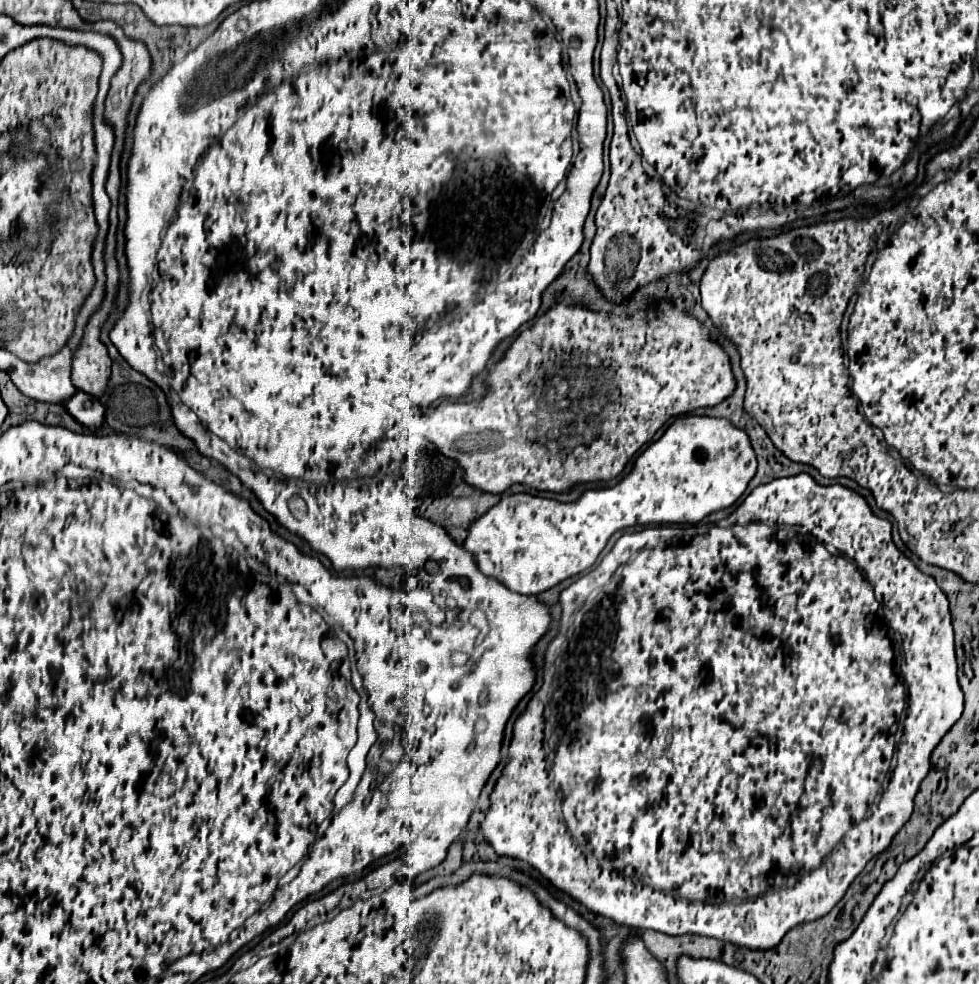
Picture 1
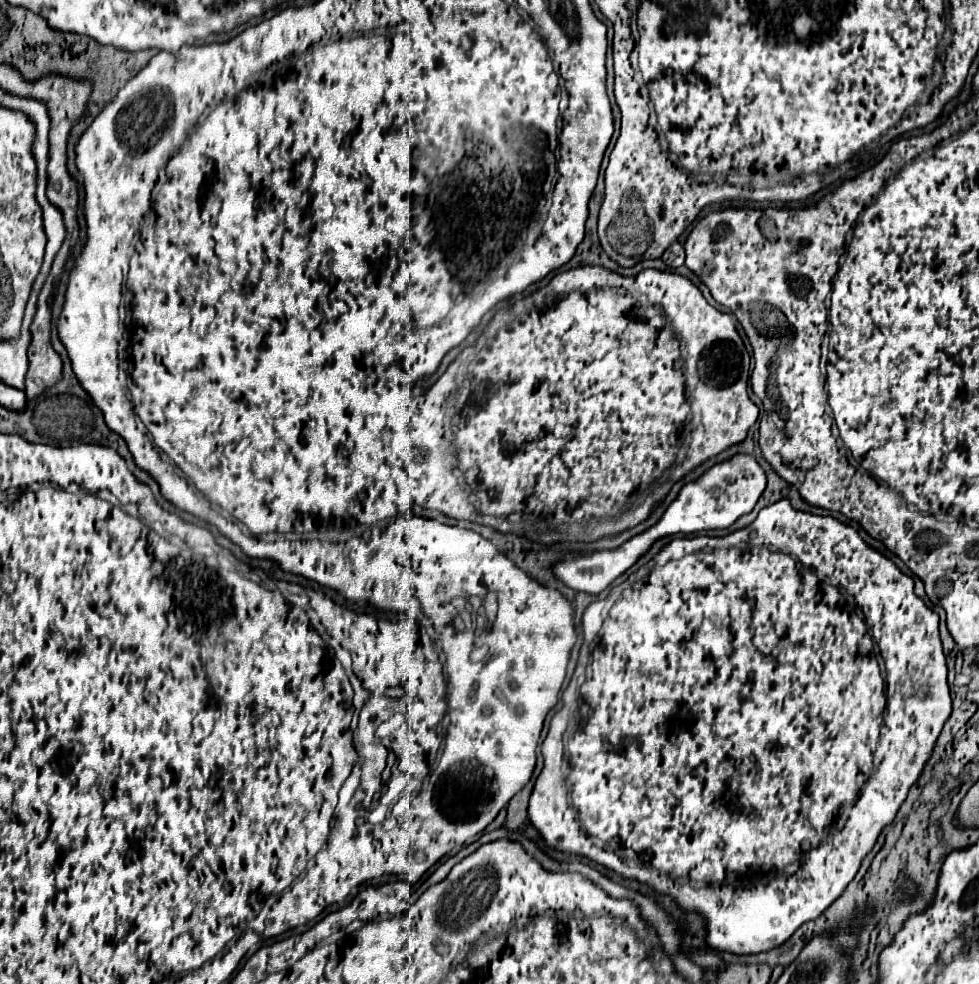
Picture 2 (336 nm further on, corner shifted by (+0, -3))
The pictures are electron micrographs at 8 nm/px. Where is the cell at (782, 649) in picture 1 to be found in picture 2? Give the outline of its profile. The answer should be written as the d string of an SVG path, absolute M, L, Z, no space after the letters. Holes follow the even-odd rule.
M783 498L783 500L775 502L775 504L771 504L771 506L765 506L765 508L759 512L759 516L755 518L755 522L753 522L751 526L741 528L741 530L737 530L737 532L731 532L731 534L727 534L727 536L723 536L723 538L707 538L707 536L703 536L703 538L691 538L691 540L685 540L685 538L674 539L669 546L665 546L665 548L657 554L657 558L655 558L653 562L649 562L647 565L641 567L637 573L639 573L640 576L635 576L635 584L631 583L631 588L628 588L630 583L629 579L627 579L621 586L613 588L605 600L593 602L593 604L585 610L585 614L583 614L583 634L585 634L585 642L587 642L587 644L595 642L595 638L597 638L601 626L603 626L603 636L601 636L599 644L591 650L591 662L589 662L589 666L587 666L587 676L585 676L585 672L583 672L585 668L577 668L575 674L573 674L573 680L571 680L571 684L569 684L569 690L565 692L565 704L575 704L575 712L577 712L577 708L579 708L577 728L575 728L575 732L573 732L573 736L569 738L569 744L567 744L569 756L565 756L563 734L567 732L567 728L571 726L571 722L575 720L575 716L571 716L571 710L567 710L567 708L565 708L561 714L555 716L555 720L553 720L553 724L551 724L551 730L549 730L549 734L547 734L543 746L541 746L541 752L543 752L543 758L545 758L545 768L543 768L543 772L541 772L539 778L537 778L535 788L533 788L533 794L531 794L531 800L529 800L529 818L531 818L531 824L541 832L541 836L545 838L545 842L547 842L549 846L553 846L553 848L557 848L557 850L561 850L561 852L585 856L585 858L589 858L589 860L601 864L601 866L607 866L607 868L615 870L617 874L621 874L621 876L625 876L625 878L635 878L635 880L639 880L639 882L645 882L645 884L649 884L651 888L663 892L663 894L671 894L683 910L695 910L695 912L703 914L703 916L707 918L707 944L709 944L711 948L715 948L715 950L719 950L719 952L733 952L733 954L759 954L759 952L767 952L767 950L771 950L771 948L781 946L783 942L787 942L787 940L791 938L791 934L793 934L801 924L805 924L805 922L815 920L817 916L821 916L821 914L831 906L831 902L837 900L837 898L843 894L843 890L847 888L847 884L855 878L855 874L857 874L857 870L859 870L859 866L861 866L861 860L863 860L863 858L867 856L867 852L873 848L873 844L875 844L875 840L877 840L877 836L879 836L883 824L887 826L887 824L893 822L893 818L895 818L899 806L903 804L903 800L905 800L909 788L911 788L913 782L919 778L919 774L921 774L925 762L929 760L929 756L931 756L931 752L933 752L933 744L935 744L935 740L937 740L937 736L939 736L939 732L941 732L945 720L947 720L949 714L951 714L951 696L949 696L949 686L947 686L947 666L945 666L945 654L943 654L943 648L941 648L939 628L937 628L937 626L939 626L939 616L937 616L935 612L931 612L931 610L923 604L923 600L919 600L919 598L913 594L913 580L911 580L909 576L901 574L901 570L899 570L891 560L887 560L885 556L881 556L881 554L875 552L873 548L869 548L869 546L861 540L861 536L857 534L857 530L855 530L853 526L847 526L847 524L843 524L843 522L831 518L831 516L813 516L813 514L797 512L797 510L791 508L791 504L789 504L787 498ZM843 592L849 594L849 596L853 596L853 598L857 598L857 606L863 610L865 620L867 620L867 626L869 626L869 630L871 630L871 634L873 634L873 638L875 638L875 642L877 642L877 652L879 652L879 656L883 658L883 664L885 664L885 680L887 680L887 708L885 708L885 716L883 716L883 698L881 698L881 672L879 672L879 664L877 664L877 660L875 660L873 638L869 638L871 634L867 632L867 626L857 618L857 614L855 614L855 612L849 612L849 608L847 608L847 604L845 604Z

